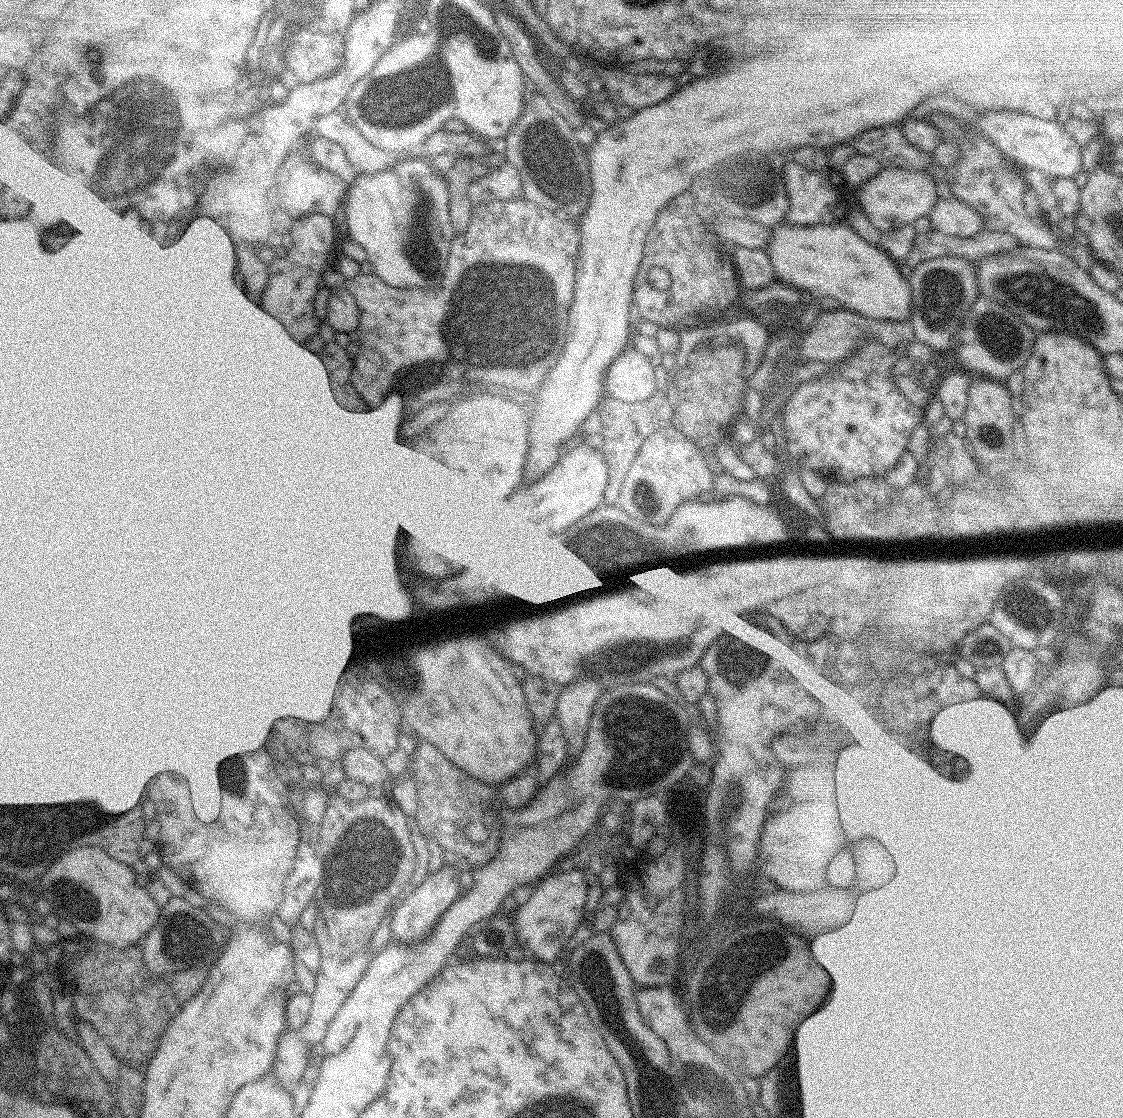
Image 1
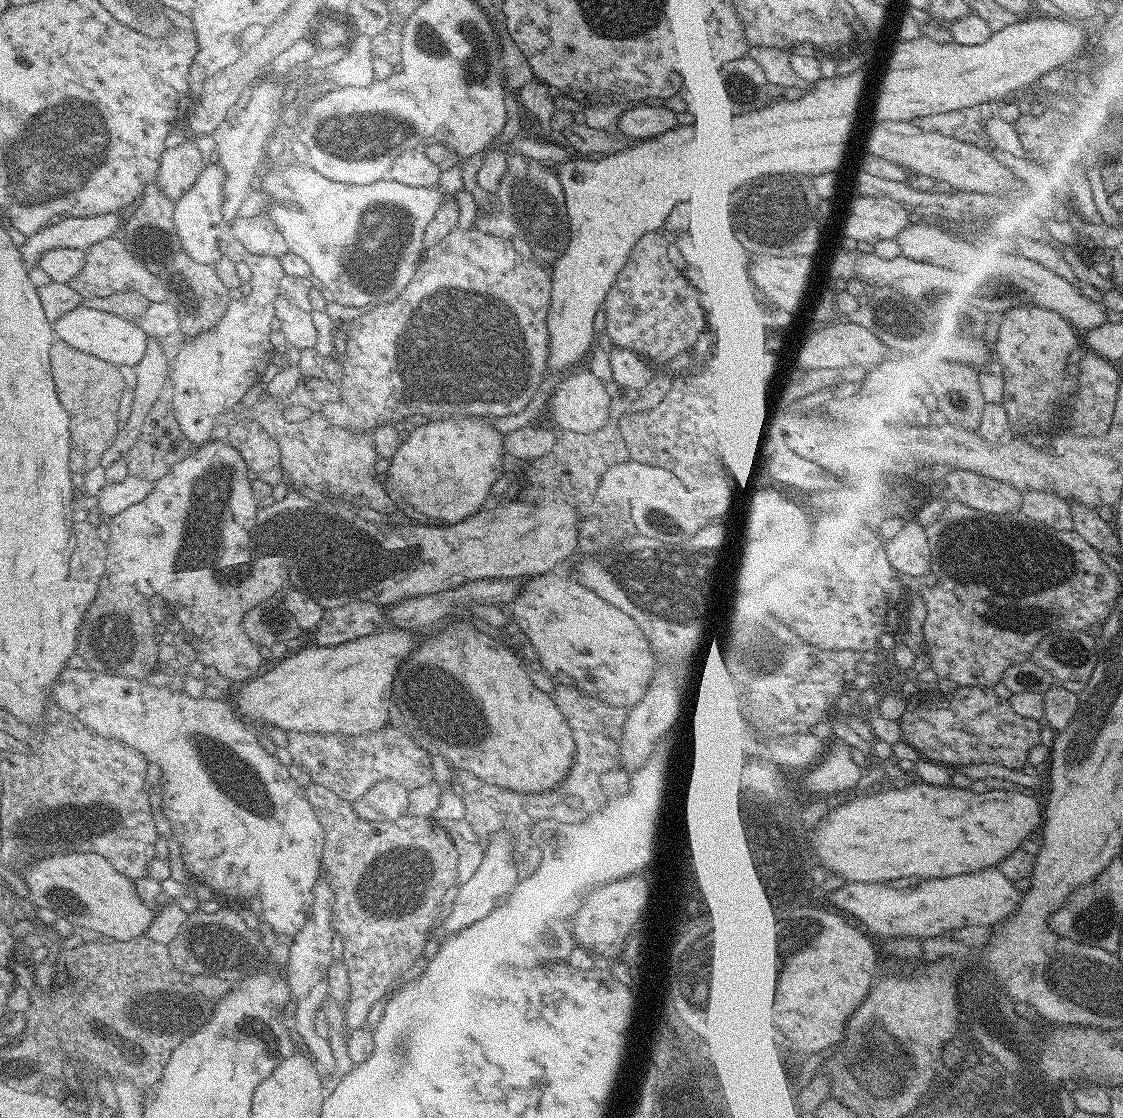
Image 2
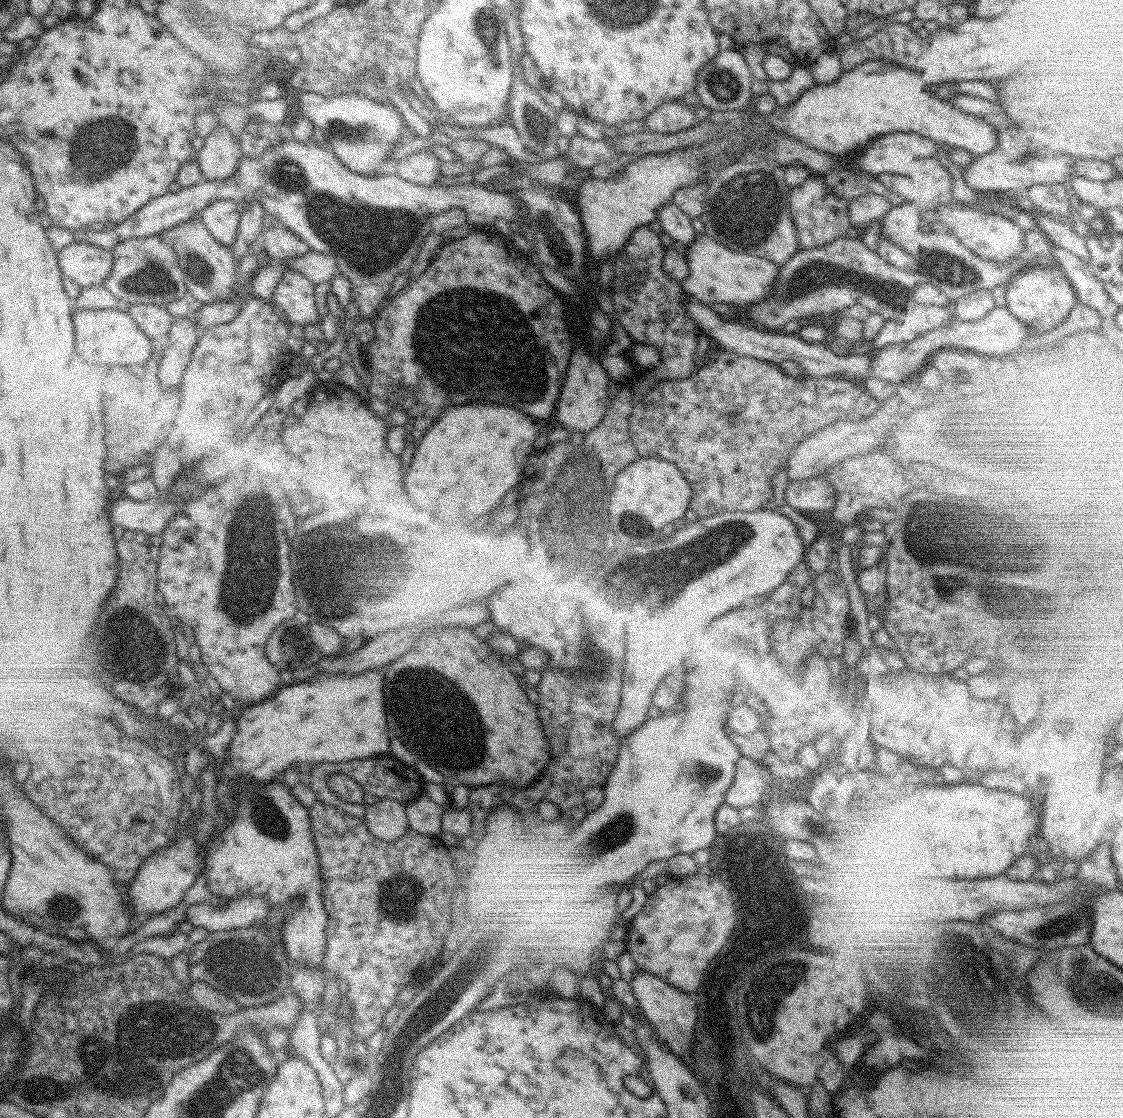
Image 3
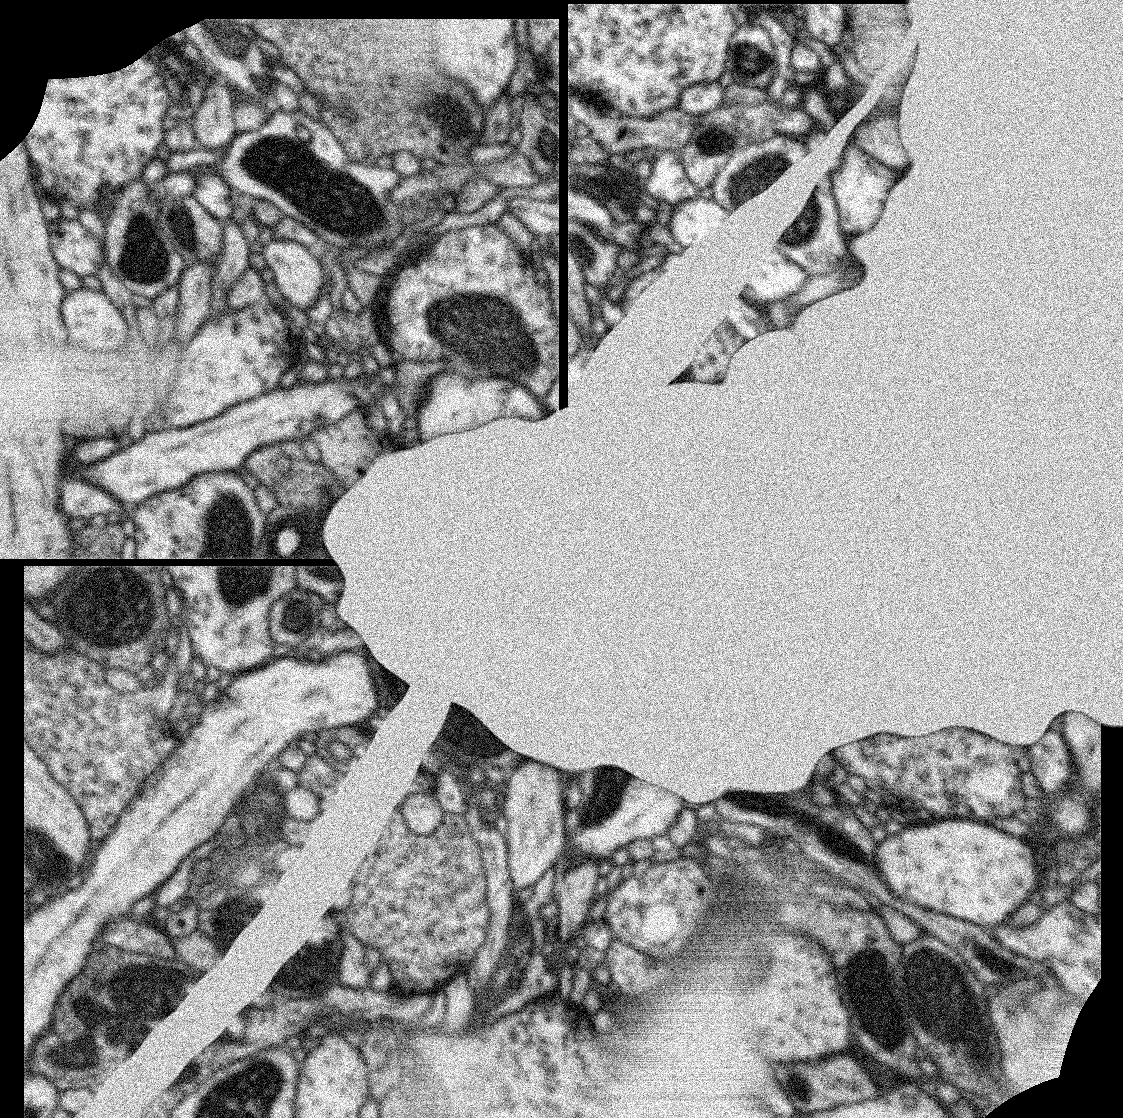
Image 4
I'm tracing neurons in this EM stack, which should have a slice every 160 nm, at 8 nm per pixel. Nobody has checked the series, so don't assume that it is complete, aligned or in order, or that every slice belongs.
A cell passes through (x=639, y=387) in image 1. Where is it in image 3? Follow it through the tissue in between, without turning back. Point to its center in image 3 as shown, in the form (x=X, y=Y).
(x=584, y=400)

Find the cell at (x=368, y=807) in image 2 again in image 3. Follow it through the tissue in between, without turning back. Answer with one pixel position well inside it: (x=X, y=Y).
(x=388, y=820)

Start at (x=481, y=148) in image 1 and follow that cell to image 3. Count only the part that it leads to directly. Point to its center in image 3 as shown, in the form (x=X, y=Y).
(x=423, y=169)

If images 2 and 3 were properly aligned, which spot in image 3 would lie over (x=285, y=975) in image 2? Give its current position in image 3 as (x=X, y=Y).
(x=285, y=994)

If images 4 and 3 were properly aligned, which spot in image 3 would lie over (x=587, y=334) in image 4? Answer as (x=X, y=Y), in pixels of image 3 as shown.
(x=589, y=364)

